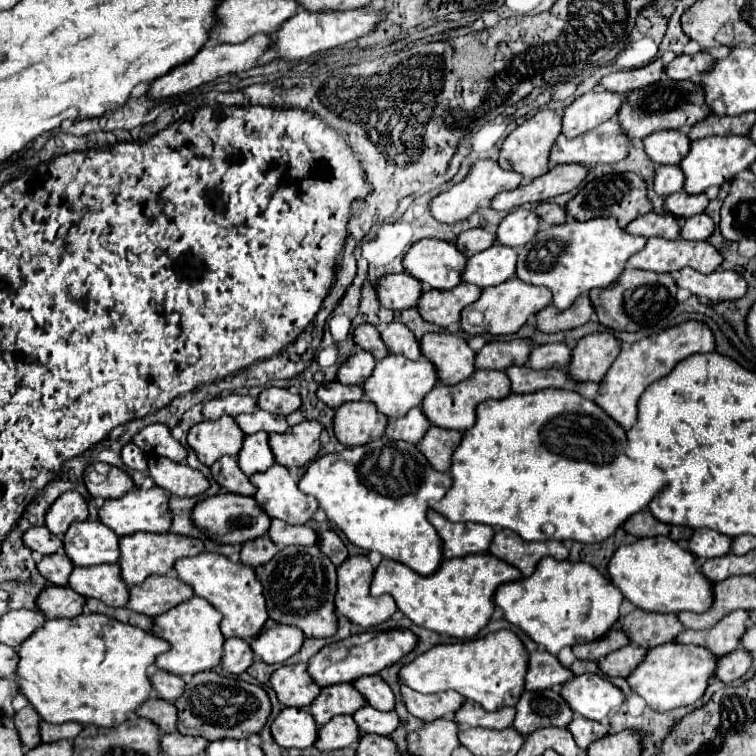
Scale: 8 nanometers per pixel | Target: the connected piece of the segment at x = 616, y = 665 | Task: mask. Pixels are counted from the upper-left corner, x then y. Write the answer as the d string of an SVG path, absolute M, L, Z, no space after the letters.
M628 644L622 650L616 650L616 652L608 654L606 658L602 658L598 662L598 668L606 676L622 676L622 678L626 678L626 676L632 674L634 666L638 666L638 662L642 662L646 652L648 650L642 650L640 646Z

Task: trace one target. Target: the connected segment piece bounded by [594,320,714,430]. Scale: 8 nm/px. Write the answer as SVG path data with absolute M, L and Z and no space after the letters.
M682 322L674 328L662 330L656 336L648 336L644 340L634 342L628 350L622 350L618 354L618 358L614 360L614 364L610 366L610 370L606 372L606 376L600 382L600 390L594 398L594 402L608 414L612 416L614 422L618 422L624 430L630 430L636 422L636 412L638 412L638 398L642 396L642 392L656 382L658 378L664 378L666 374L672 372L672 368L692 356L692 354L704 354L704 352L712 352L714 350L714 338L712 332L702 324L702 322Z

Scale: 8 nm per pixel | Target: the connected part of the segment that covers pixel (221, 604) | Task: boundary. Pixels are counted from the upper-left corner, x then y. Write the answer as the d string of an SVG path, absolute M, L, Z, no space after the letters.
M202 552L192 558L180 558L174 566L176 578L188 584L196 596L206 598L216 610L222 612L220 632L224 638L242 638L250 640L258 630L262 630L264 622L268 620L266 602L262 596L262 584L256 580L254 568L248 568L242 562L232 562L222 554L216 552Z

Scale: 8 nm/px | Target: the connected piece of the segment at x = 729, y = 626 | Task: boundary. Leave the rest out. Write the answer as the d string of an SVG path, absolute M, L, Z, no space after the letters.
M734 610L726 614L716 626L708 630L682 630L674 642L678 644L694 644L710 650L714 656L726 656L738 648L738 638L746 632L750 624L746 610Z

